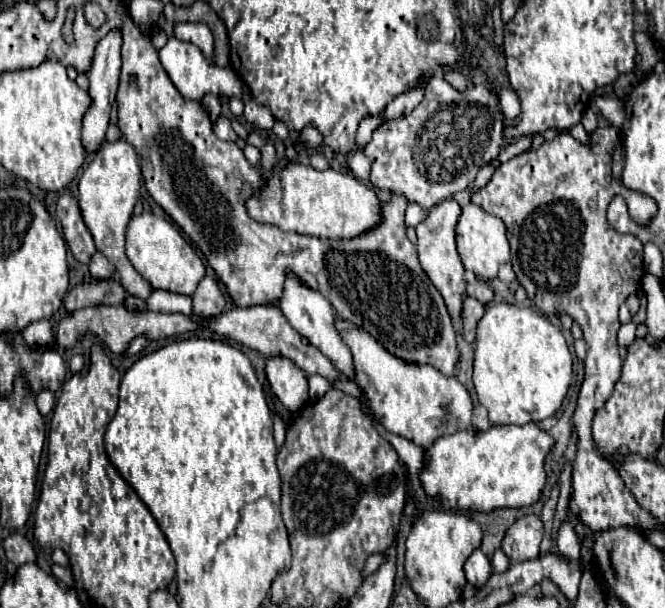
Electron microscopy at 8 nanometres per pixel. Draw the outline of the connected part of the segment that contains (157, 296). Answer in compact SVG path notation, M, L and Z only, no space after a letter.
M153 291L147 299L147 309L163 311L163 313L183 313L191 315L191 297L189 295L175 295L169 291Z

